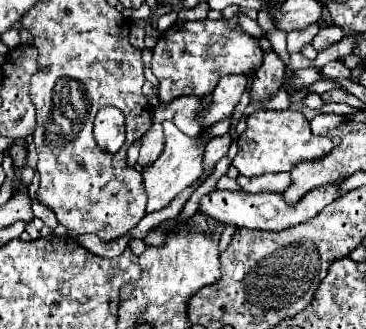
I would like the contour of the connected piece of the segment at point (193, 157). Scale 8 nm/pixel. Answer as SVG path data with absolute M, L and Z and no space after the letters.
M164 122L162 126L164 126L164 140L166 140L164 150L162 150L158 162L144 168L144 172L142 172L144 190L148 194L146 212L154 212L154 210L160 210L160 208L168 206L186 186L194 184L202 176L202 172L204 172L202 158L204 158L206 144L210 142L210 138L206 138L210 128L204 128L198 136L188 136L180 128L176 128L172 122Z

